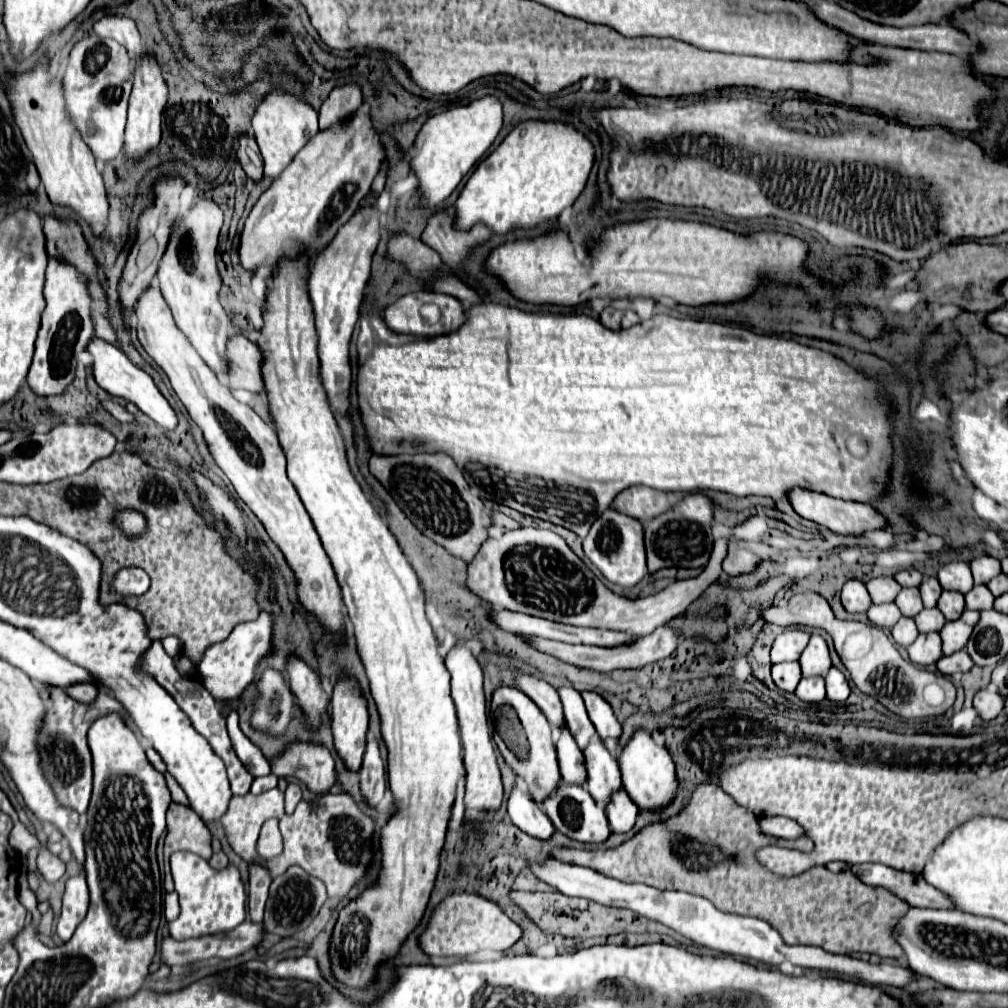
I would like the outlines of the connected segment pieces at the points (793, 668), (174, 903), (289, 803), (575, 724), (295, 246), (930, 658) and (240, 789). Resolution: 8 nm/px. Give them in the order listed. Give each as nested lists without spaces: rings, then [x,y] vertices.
[[[798,661],[772,665],[772,681],[774,681],[782,691],[794,693],[800,679],[802,679],[802,673],[800,673],[800,663],[798,663]]]
[[[175,891],[165,894],[163,905],[165,918],[174,921],[178,917],[178,895]]]
[[[290,783],[288,789],[286,789],[286,814],[292,814],[296,809],[296,805],[300,803],[300,799],[302,799],[302,789],[298,785]]]
[[[558,689],[562,705],[564,705],[564,717],[568,723],[568,729],[576,741],[576,745],[580,749],[586,749],[586,745],[592,741],[592,737],[596,735],[596,729],[592,725],[592,721],[588,719],[582,695],[574,689]]]
[[[362,103],[356,115],[342,119],[334,123],[332,127],[318,131],[298,153],[296,159],[272,181],[272,185],[260,195],[258,203],[250,211],[244,231],[242,231],[242,241],[240,241],[240,261],[248,271],[256,271],[258,267],[264,265],[264,261],[270,261],[270,267],[274,269],[278,259],[282,255],[286,257],[296,257],[298,251],[306,249],[310,255],[316,249],[326,247],[326,243],[336,235],[338,227],[352,217],[360,201],[366,197],[370,191],[370,185],[384,161],[384,145],[378,141],[378,131],[374,127],[374,113],[370,111],[370,105]]]
[[[928,633],[920,635],[910,647],[908,647],[910,661],[922,667],[934,665],[942,657],[942,641],[938,633]]]
[[[156,639],[156,641],[152,643],[152,647],[148,649],[148,653],[144,655],[142,667],[144,667],[152,677],[156,677],[156,681],[174,697],[174,701],[180,705],[180,709],[190,717],[190,721],[192,721],[192,725],[196,727],[196,731],[202,733],[202,735],[208,739],[208,743],[212,745],[212,749],[224,759],[226,769],[228,769],[228,779],[230,779],[230,785],[232,785],[232,793],[234,793],[234,795],[246,795],[246,793],[250,791],[250,785],[252,785],[254,777],[248,775],[244,763],[236,757],[236,753],[234,753],[234,749],[232,749],[232,743],[230,743],[230,737],[228,737],[228,731],[226,731],[226,721],[222,719],[222,715],[220,715],[220,711],[218,711],[218,707],[216,707],[216,699],[204,689],[202,683],[198,683],[196,679],[186,679],[186,677],[182,677],[182,675],[178,673],[174,659],[164,651],[160,639]]]

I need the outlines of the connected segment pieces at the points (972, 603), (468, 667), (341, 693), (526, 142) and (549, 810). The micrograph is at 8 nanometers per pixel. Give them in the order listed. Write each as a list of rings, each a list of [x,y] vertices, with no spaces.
[[[974,585],[974,589],[966,593],[966,609],[986,611],[992,609],[992,603],[994,603],[994,595],[988,591],[986,585]]]
[[[456,643],[452,653],[446,657],[446,669],[452,675],[452,699],[456,705],[458,725],[462,733],[462,749],[464,749],[464,765],[468,771],[466,777],[466,795],[464,807],[466,811],[498,811],[504,799],[502,777],[492,745],[492,737],[488,731],[488,717],[486,717],[486,699],[482,689],[482,669],[472,655],[472,651],[464,643]]]
[[[344,679],[336,683],[334,693],[332,693],[332,713],[330,713],[330,727],[332,727],[332,737],[334,737],[334,747],[340,759],[344,761],[348,771],[358,771],[362,765],[362,755],[366,749],[366,729],[368,729],[368,709],[366,709],[366,699],[360,695],[358,683],[352,679]]]
[[[524,121],[518,123],[506,139],[484,159],[478,163],[476,171],[468,179],[456,201],[456,227],[470,229],[476,221],[484,221],[490,229],[504,235],[514,227],[534,227],[540,221],[548,221],[558,217],[568,205],[572,205],[582,189],[586,187],[590,169],[594,165],[594,145],[586,135],[576,131],[572,123],[564,121]]]
[[[560,783],[556,793],[550,795],[548,801],[544,801],[544,813],[550,817],[556,831],[560,831],[562,835],[566,835],[578,843],[602,843],[612,833],[604,807],[600,807],[596,801],[592,801],[592,797],[588,795],[588,791],[582,785]]]

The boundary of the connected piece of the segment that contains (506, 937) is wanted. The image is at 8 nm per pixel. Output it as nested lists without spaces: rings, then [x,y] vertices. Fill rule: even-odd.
[[[478,895],[448,897],[434,911],[428,929],[420,937],[422,949],[430,957],[464,959],[476,951],[506,951],[522,937],[522,929],[492,901]]]

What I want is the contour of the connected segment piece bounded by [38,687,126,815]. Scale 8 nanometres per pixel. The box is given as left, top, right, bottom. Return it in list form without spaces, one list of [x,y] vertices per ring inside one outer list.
[[[48,687],[48,691],[50,691],[50,709],[46,709],[44,725],[38,731],[40,765],[44,771],[44,777],[52,785],[52,791],[58,803],[74,811],[80,811],[80,815],[84,815],[90,803],[93,779],[92,755],[87,743],[88,727],[92,721],[96,721],[106,713],[118,711],[124,715],[126,711],[108,691],[100,691],[92,701],[92,705],[72,699],[60,687]]]

